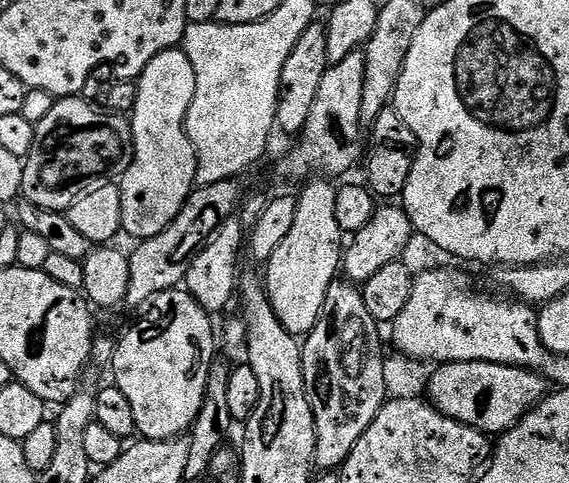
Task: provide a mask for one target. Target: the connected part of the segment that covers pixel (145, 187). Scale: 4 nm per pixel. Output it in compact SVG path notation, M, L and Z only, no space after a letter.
M184 50L164 51L153 58L151 65L147 65L141 78L136 80L135 86L137 101L131 112L133 160L127 173L119 181L123 205L121 225L124 234L129 234L133 241L144 241L163 234L176 221L177 215L185 208L185 202L195 190L197 154L185 132L185 118L195 97L195 69L191 69L191 61Z

